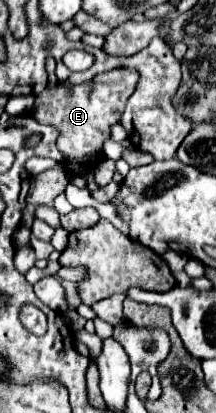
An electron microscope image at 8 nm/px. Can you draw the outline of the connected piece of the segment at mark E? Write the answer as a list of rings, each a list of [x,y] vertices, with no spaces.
[[[115,68],[115,70],[109,70],[109,72],[97,74],[91,82],[79,84],[79,86],[61,86],[61,84],[47,86],[41,94],[35,96],[31,116],[37,122],[55,126],[59,130],[57,146],[61,148],[63,154],[67,154],[67,162],[61,162],[53,170],[45,170],[45,172],[41,172],[33,178],[31,190],[29,190],[29,196],[27,196],[27,208],[23,212],[23,224],[25,226],[31,226],[31,222],[35,218],[35,208],[39,204],[53,206],[55,196],[65,190],[65,186],[69,184],[69,180],[73,176],[81,174],[83,170],[87,170],[91,166],[95,168],[99,162],[105,160],[105,156],[99,156],[91,164],[85,162],[95,150],[99,150],[99,154],[103,154],[103,140],[107,136],[111,136],[111,126],[119,122],[119,118],[125,110],[125,102],[135,92],[137,82],[139,82],[137,70]]]

